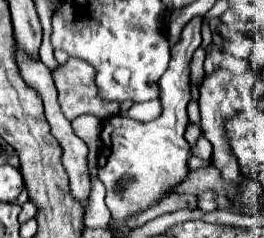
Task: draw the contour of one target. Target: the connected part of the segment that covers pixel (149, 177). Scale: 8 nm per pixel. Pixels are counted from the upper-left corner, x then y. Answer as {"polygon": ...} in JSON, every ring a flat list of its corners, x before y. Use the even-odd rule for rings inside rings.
{"polygon":[[200,16,192,18,184,26,180,42,174,44,170,50,172,52,170,66,160,78,162,114,150,122,138,122,124,116,112,116,102,126,98,178,106,186,106,206,112,212,114,220,128,220,160,204,178,188,178,182,182,182,182,178,186,178,186,174,190,172,188,168,190,146,184,138,184,132,188,126,186,104,190,102,188,64,194,50,200,46,200,26,202,26,202,18],[126,178,130,178,130,182,126,182]]}

